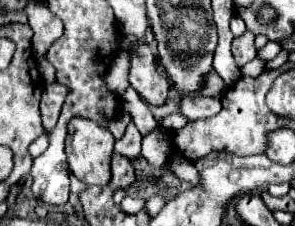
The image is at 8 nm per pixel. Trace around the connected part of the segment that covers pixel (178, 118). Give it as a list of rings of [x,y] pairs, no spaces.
[[[174,113],[163,119],[162,126],[168,130],[179,130],[183,128],[187,122],[189,122],[189,120],[187,120],[183,115],[180,113]]]

